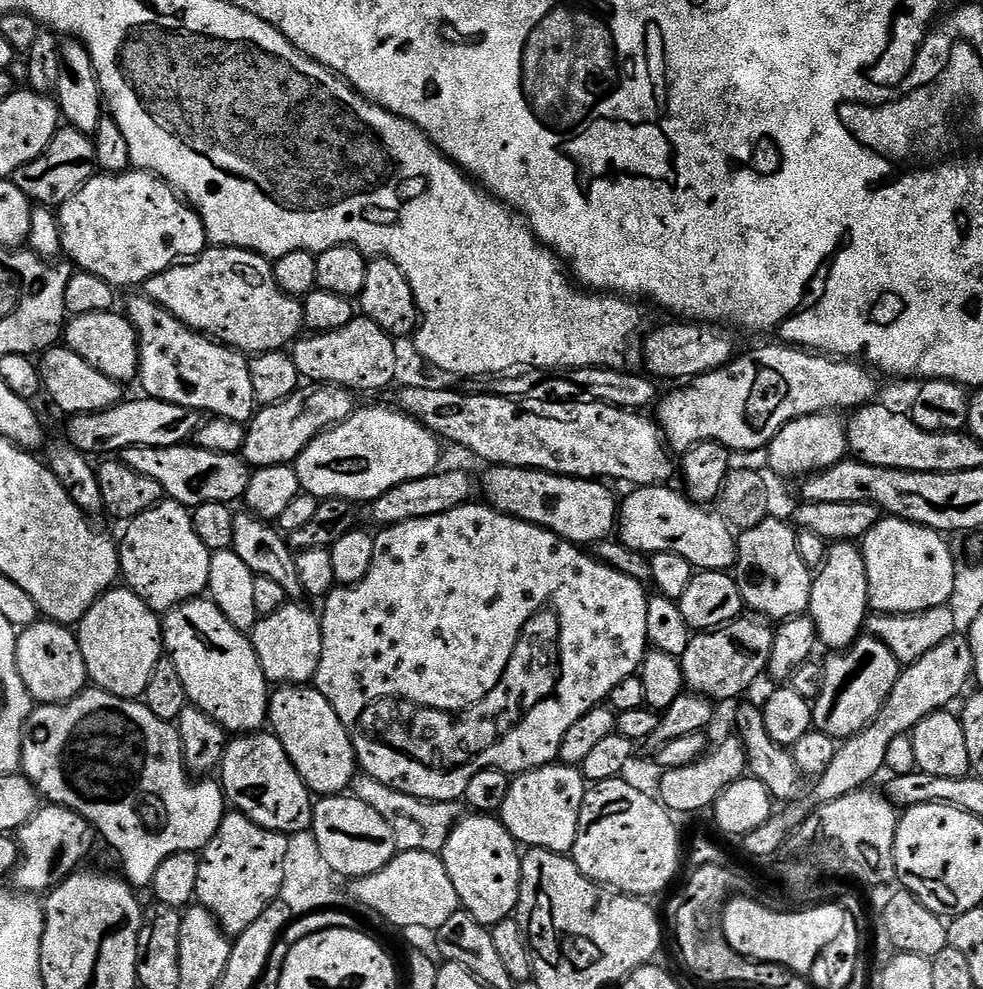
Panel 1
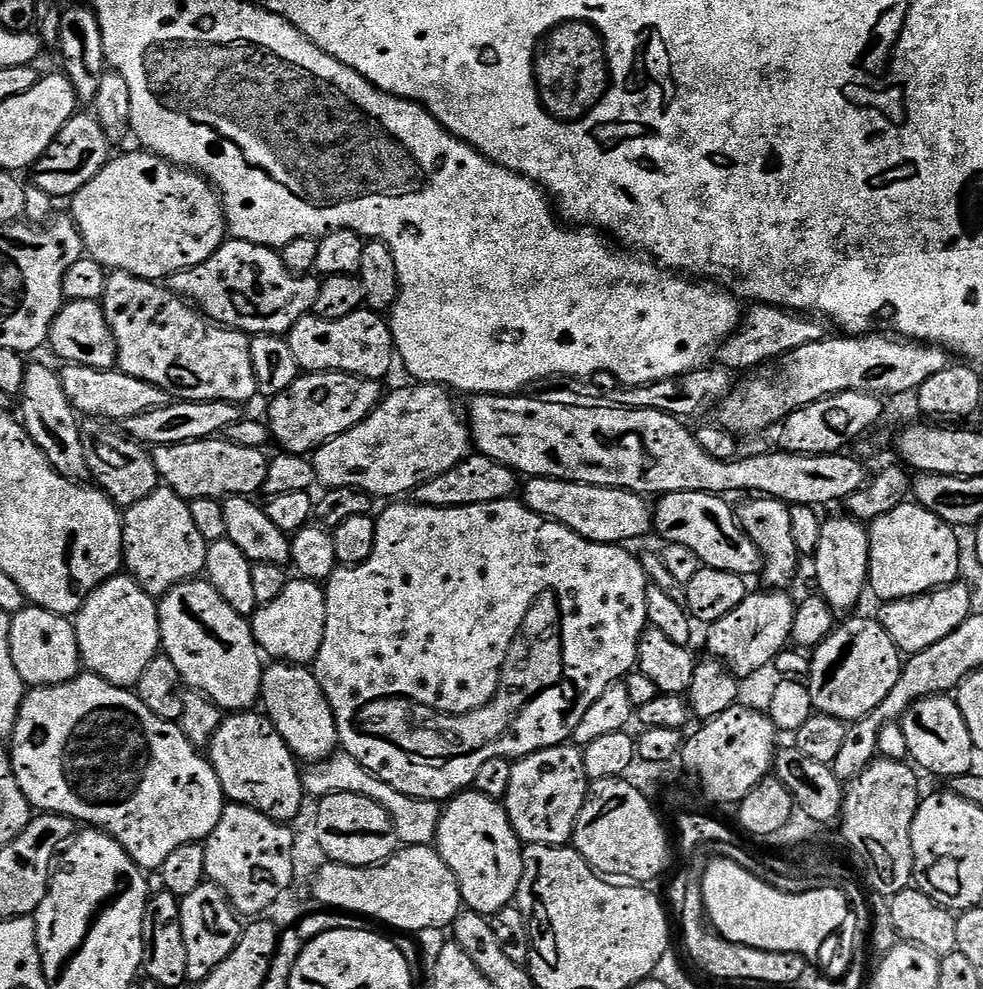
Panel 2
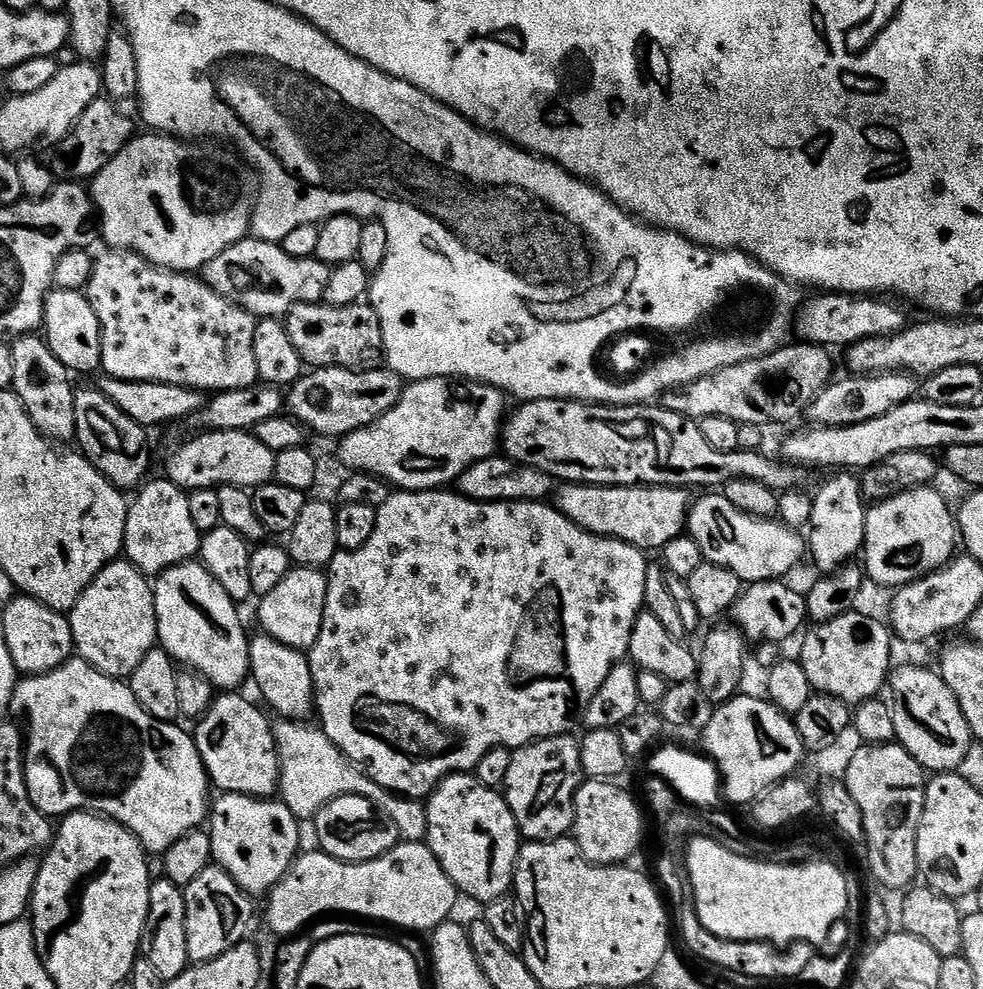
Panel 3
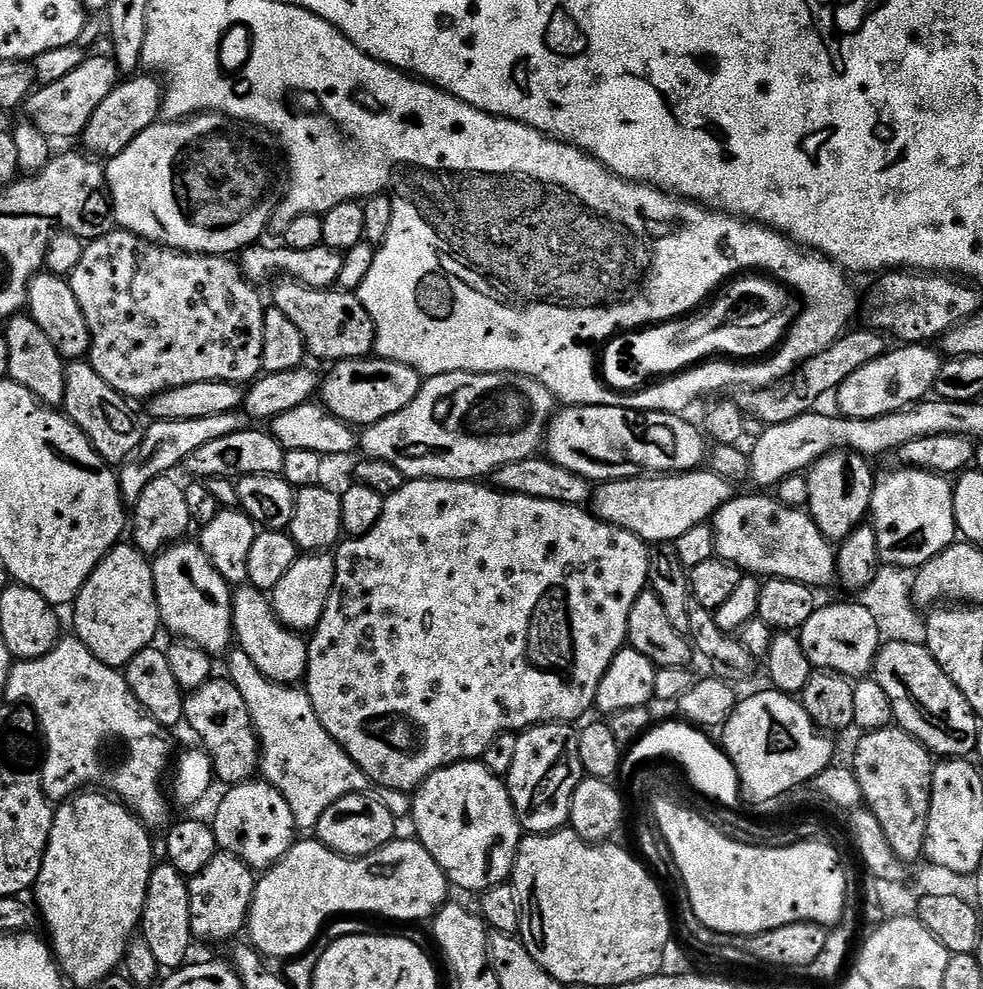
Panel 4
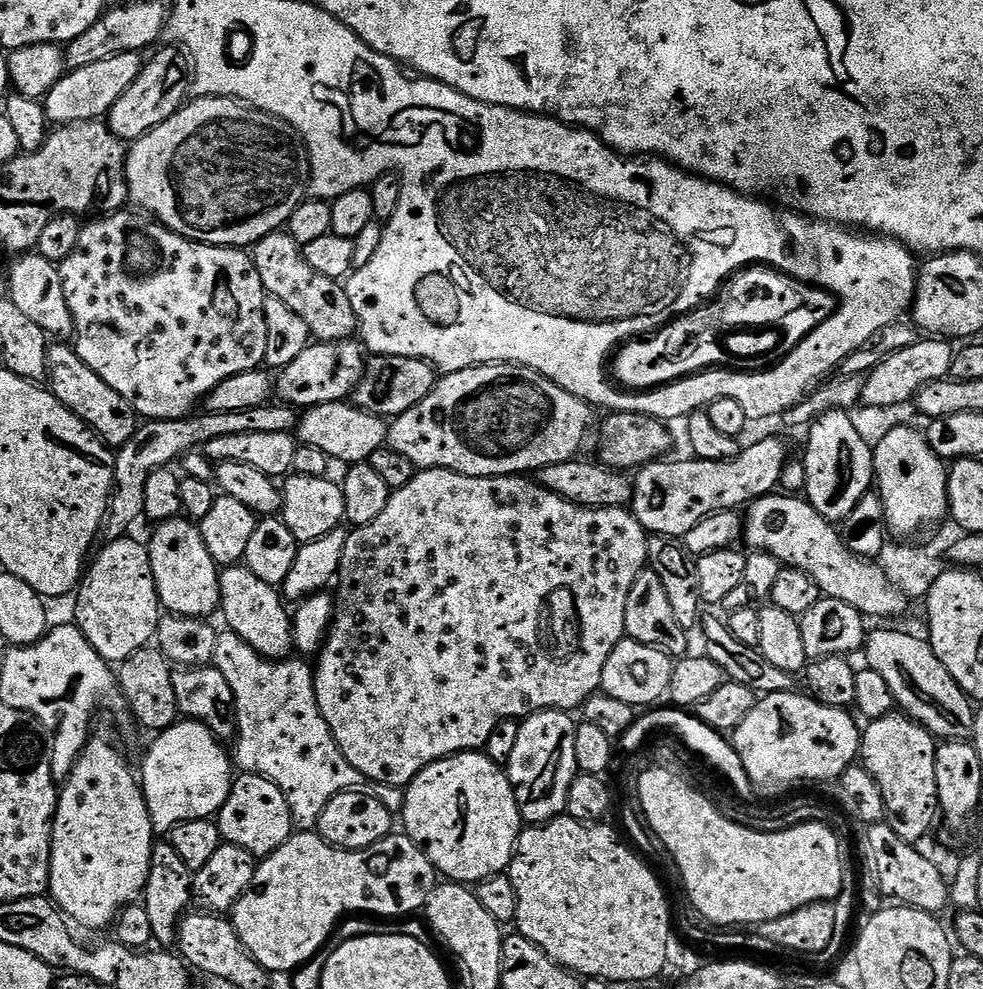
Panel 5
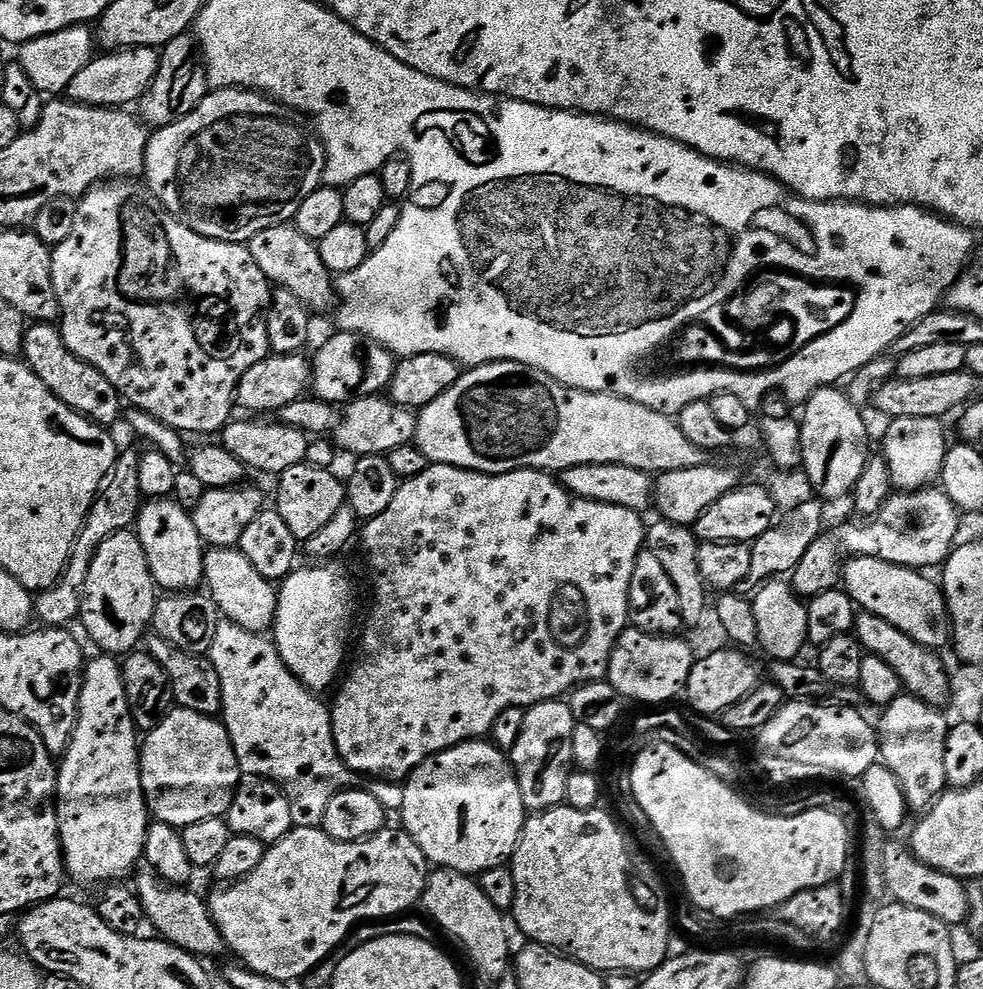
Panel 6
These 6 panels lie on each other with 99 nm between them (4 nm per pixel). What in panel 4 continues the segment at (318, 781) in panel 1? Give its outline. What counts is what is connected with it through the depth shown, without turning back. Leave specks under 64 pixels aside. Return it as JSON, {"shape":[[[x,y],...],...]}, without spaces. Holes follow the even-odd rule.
{"shape":[[[251,586],[235,589],[232,598],[232,631],[239,651],[246,654],[273,684],[296,686],[308,674],[308,640],[292,631],[276,617],[272,601],[265,593]]]}

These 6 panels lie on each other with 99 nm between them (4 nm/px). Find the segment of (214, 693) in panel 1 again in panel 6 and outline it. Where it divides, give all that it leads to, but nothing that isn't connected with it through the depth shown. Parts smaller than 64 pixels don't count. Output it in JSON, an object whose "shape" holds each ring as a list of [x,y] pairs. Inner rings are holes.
{"shape":[[[149,499],[137,515],[134,531],[142,542],[142,550],[146,550],[152,577],[161,589],[175,594],[199,589],[204,584],[206,545],[194,526],[191,511],[176,499]]]}

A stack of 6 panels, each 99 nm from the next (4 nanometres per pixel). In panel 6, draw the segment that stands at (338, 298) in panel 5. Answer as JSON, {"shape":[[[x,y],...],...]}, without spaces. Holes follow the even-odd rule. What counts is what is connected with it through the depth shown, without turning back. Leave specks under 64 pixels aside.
{"shape":[[[295,223],[279,224],[262,230],[262,234],[254,234],[246,246],[269,285],[290,290],[290,294],[302,298],[304,305],[313,313],[326,311],[332,304],[332,296],[334,304],[334,280],[322,262],[317,241],[306,238],[306,234],[302,234]]]}

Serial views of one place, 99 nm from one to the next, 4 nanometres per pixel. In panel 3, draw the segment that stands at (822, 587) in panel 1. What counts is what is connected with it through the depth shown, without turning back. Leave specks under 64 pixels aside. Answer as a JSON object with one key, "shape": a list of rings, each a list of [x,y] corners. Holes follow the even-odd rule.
{"shape":[[[852,474],[829,476],[832,477],[812,496],[812,523],[806,532],[806,548],[820,574],[835,574],[861,555],[868,517],[861,481]]]}

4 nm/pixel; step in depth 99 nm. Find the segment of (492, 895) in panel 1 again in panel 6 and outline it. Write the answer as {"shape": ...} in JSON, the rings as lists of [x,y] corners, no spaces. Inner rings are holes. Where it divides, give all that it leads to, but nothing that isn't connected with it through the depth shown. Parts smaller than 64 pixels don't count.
{"shape":[[[487,739],[467,740],[465,744],[431,756],[407,777],[403,790],[404,797],[398,813],[399,819],[404,819],[403,831],[414,838],[429,865],[465,872],[467,876],[475,877],[491,868],[505,867],[516,853],[526,819],[522,790],[509,757]]]}

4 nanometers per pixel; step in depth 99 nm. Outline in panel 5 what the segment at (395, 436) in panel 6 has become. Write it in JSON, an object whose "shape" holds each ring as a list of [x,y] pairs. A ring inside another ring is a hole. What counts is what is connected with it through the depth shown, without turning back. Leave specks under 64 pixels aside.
{"shape":[[[339,400],[307,409],[298,420],[298,440],[300,444],[322,450],[333,462],[341,460],[344,466],[351,466],[371,461],[372,455],[388,444],[389,429],[385,417],[370,414],[355,403]]]}

